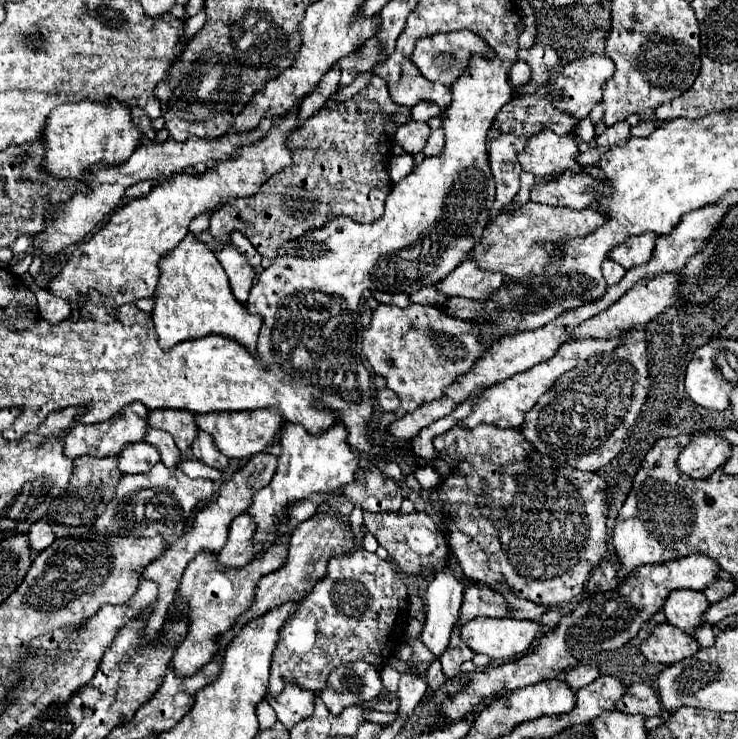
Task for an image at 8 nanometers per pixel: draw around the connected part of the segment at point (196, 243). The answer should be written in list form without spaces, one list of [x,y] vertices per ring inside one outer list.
[[[187,233],[187,237],[159,261],[159,271],[161,275],[153,295],[155,305],[151,317],[161,349],[171,349],[181,341],[199,339],[209,333],[237,337],[237,341],[243,343],[247,349],[255,349],[261,329],[261,317],[247,313],[243,305],[237,303],[231,293],[227,273],[217,261],[215,253],[193,233]]]

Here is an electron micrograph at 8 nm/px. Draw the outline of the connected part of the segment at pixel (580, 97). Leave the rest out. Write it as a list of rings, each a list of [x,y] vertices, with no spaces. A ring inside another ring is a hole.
[[[589,55],[589,57],[577,59],[577,61],[565,61],[557,69],[547,71],[549,73],[549,79],[545,83],[545,87],[549,89],[547,101],[553,107],[563,109],[571,117],[583,119],[589,115],[593,105],[601,101],[601,85],[603,85],[603,81],[607,81],[613,75],[613,71],[615,71],[615,65],[605,55]]]

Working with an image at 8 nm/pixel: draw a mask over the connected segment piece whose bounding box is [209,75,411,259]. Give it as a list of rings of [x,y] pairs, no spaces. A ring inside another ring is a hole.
[[[373,75],[371,83],[361,95],[331,107],[325,105],[321,111],[309,117],[293,135],[289,135],[289,151],[293,157],[293,165],[269,177],[255,195],[237,197],[231,203],[225,203],[221,209],[217,209],[211,217],[209,233],[217,241],[229,241],[231,231],[241,231],[263,257],[273,259],[277,255],[279,245],[293,237],[301,237],[309,229],[323,227],[331,217],[343,215],[355,219],[357,223],[373,223],[375,219],[381,217],[385,197],[393,187],[387,173],[391,139],[383,131],[381,121],[385,115],[399,115],[401,123],[405,123],[411,119],[409,113],[411,109],[399,107],[397,103],[391,101],[387,83],[379,75]]]

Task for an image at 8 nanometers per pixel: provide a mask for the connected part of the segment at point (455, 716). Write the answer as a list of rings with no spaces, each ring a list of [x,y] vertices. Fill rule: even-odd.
[[[689,555],[677,561],[659,563],[659,565],[643,565],[641,569],[633,571],[625,581],[619,583],[617,589],[607,593],[595,593],[589,599],[585,599],[571,615],[565,615],[557,629],[553,633],[547,633],[537,651],[523,655],[517,661],[509,661],[499,667],[489,667],[485,671],[473,673],[471,683],[461,689],[451,699],[443,701],[443,713],[447,717],[447,723],[461,721],[473,707],[479,705],[483,697],[493,697],[495,693],[503,693],[509,689],[527,687],[551,677],[557,677],[559,671],[563,671],[569,665],[575,665],[577,661],[585,661],[601,651],[613,651],[623,647],[629,639],[637,635],[637,631],[643,627],[645,621],[651,619],[653,613],[657,613],[667,595],[675,589],[695,589],[701,591],[709,585],[709,581],[719,577],[719,567],[711,557],[705,555]]]

